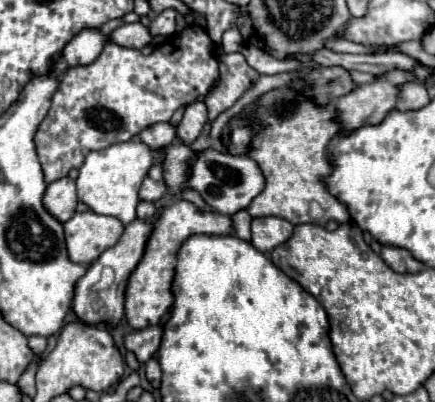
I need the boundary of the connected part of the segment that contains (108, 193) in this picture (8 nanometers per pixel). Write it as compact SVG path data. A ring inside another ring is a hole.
M138 139L126 141L122 145L110 145L98 153L90 153L80 167L80 175L76 179L78 185L78 199L88 205L92 213L98 215L112 215L118 217L124 225L136 219L136 205L138 205L138 189L142 179L146 177L148 169L154 163L162 161L162 151L154 151L148 145L140 143Z

